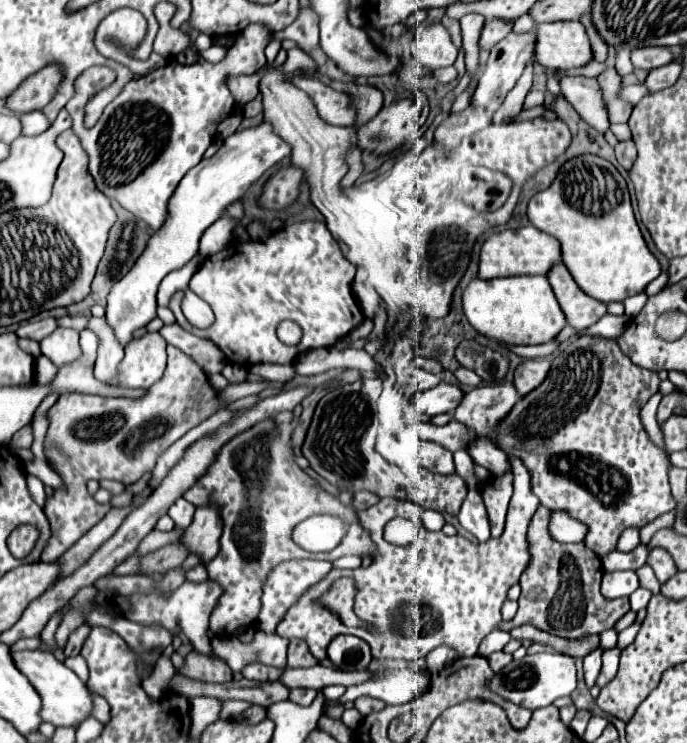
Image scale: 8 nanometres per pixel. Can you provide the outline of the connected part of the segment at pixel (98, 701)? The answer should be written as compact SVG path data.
M91 692L91 694L93 694L93 712L91 712L91 716L95 716L101 724L105 724L109 720L109 704L107 704L107 700L103 700L103 696L97 696L95 692Z

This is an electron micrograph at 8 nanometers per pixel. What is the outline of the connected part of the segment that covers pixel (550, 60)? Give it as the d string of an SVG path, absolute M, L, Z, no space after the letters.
M581 22L535 24L535 58L547 70L579 68L591 60L589 36Z

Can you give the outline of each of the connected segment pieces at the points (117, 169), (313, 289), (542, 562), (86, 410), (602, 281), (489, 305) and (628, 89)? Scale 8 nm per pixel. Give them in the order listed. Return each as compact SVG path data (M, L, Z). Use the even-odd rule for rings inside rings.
M123 8L111 12L99 24L94 44L105 58L127 66L137 78L125 84L121 94L103 110L97 124L89 130L83 126L83 104L95 94L95 90L91 90L91 76L77 76L75 94L65 104L65 110L73 120L71 130L89 154L89 172L97 188L157 230L167 216L167 200L179 180L189 168L201 162L205 150L213 142L219 120L227 118L235 106L235 100L227 90L229 74L259 72L265 68L267 58L263 50L271 42L273 32L263 24L249 24L239 34L235 46L229 48L225 60L211 64L191 48L179 52L177 58L171 58L169 62L157 54L151 54L145 62L133 58L131 50L137 48L146 31L147 21L137 10Z
M297 222L293 226L287 226L267 240L249 240L249 242L231 242L225 250L209 256L203 260L199 270L189 280L187 288L195 292L199 298L203 298L215 312L215 322L211 328L195 328L187 322L187 318L181 312L181 300L183 290L175 292L169 308L175 314L177 322L191 334L199 338L207 338L213 344L219 346L219 350L225 354L225 358L233 364L259 364L259 362L277 362L277 364L289 364L305 350L315 348L329 348L341 338L345 338L355 326L361 324L363 314L359 304L353 298L351 282L355 276L355 268L345 260L345 256L339 250L339 244L333 240L329 230L323 222ZM281 320L293 320L303 328L303 338L297 346L283 344L275 330Z
M541 506L533 518L533 524L529 524L529 532L527 532L527 540L529 540L529 552L531 552L531 564L523 570L521 576L521 596L519 596L519 610L515 614L513 620L503 622L499 626L499 630L509 632L509 628L517 628L523 624L531 624L543 632L561 636L561 638L583 638L583 636L591 636L591 634L601 634L607 628L613 628L629 610L629 598L615 598L615 600L607 600L603 598L603 594L599 592L599 584L601 584L601 572L603 572L603 564L601 558L595 556L593 550L589 550L585 544L559 544L555 540L551 540L549 532L549 510L545 506Z
M167 346L167 370L165 376L147 388L145 396L141 398L103 398L103 396L83 396L83 394L67 394L59 396L59 400L47 410L49 428L45 434L45 456L51 462L51 466L57 470L57 474L63 480L63 488L55 490L53 496L47 498L43 512L51 524L51 540L47 542L47 548L41 554L41 562L51 562L63 556L85 532L89 532L109 510L109 504L95 502L87 492L89 480L117 480L123 484L135 484L143 474L153 472L157 456L161 456L175 440L179 440L185 432L199 426L203 420L213 416L217 410L225 408L223 400L217 390L209 384L207 374L181 350L175 346Z
M557 178L547 190L537 192L529 200L527 218L535 228L559 240L561 260L577 286L603 304L623 302L625 298L643 292L645 286L661 274L657 258L649 252L641 236L627 190L623 200L611 212L585 214L569 206L563 196L563 182Z
M509 276L509 278L475 278L463 292L463 312L469 324L487 338L501 344L543 344L555 338L565 326L565 316L545 276Z
M635 84L635 86L625 86L623 90L621 90L621 98L623 100L627 100L627 102L631 102L631 104L637 104L643 96L647 96L649 94L649 90L647 90L647 86L643 86L643 84Z

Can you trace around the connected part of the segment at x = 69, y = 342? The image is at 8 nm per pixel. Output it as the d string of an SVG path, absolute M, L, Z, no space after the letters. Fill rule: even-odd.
M57 328L51 336L41 340L41 350L49 356L55 366L71 364L71 360L79 360L79 332L69 328Z

